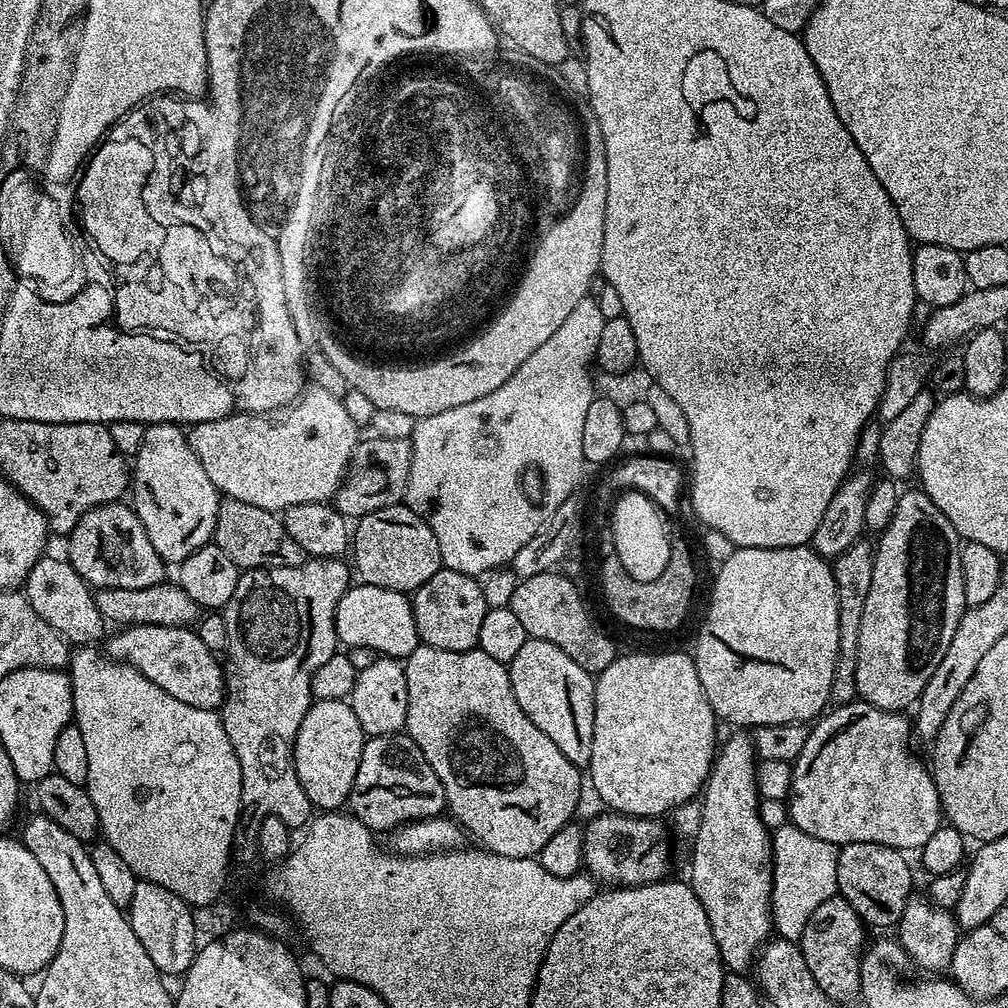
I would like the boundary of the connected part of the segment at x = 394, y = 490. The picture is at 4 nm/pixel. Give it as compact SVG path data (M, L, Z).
M368 438L352 453L348 471L340 482L334 497L334 507L346 518L359 518L374 510L382 510L391 504L403 501L410 478L412 461L412 442L402 438L378 440Z

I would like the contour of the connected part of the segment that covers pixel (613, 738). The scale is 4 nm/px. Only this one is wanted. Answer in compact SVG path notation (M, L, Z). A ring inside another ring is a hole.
M628 652L617 655L606 670L602 670L595 677L596 701L594 702L594 750L590 750L590 762L586 769L586 776L592 779L592 788L596 796L605 804L605 809L616 814L626 816L647 816L649 818L660 818L687 804L693 798L701 795L702 789L712 770L712 761L718 752L718 739L716 740L716 727L718 721L706 694L702 690L702 682L698 682L698 670L695 659L684 652Z

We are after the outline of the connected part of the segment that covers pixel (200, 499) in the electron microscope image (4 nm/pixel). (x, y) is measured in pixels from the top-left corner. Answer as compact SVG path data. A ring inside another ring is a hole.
M149 424L130 472L131 507L136 509L154 550L169 565L179 565L216 535L216 515L222 496L210 482L198 454L178 424Z

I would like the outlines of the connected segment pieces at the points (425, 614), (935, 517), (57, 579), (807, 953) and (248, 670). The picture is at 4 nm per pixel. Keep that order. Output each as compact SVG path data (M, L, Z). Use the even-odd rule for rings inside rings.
M441 566L438 574L430 578L430 582L411 593L410 599L420 643L434 646L434 650L455 652L465 652L479 645L478 634L482 630L482 618L486 618L489 607L482 594L482 583L477 577Z
M916 486L910 489L909 492L907 492L907 490L901 491L900 497L898 498L898 506L894 510L894 518L890 518L890 526L886 526L886 530L879 533L878 540L880 540L880 545L875 545L874 555L872 558L873 578L871 579L870 590L866 597L866 604L863 607L862 622L859 627L858 633L856 695L857 697L859 697L859 699L863 700L865 704L869 704L870 706L874 706L875 708L881 708L882 710L886 710L887 712L903 713L905 710L911 709L913 705L915 705L916 701L919 700L920 695L922 694L922 690L926 686L926 682L930 682L930 674L934 674L934 670L938 670L938 662L942 662L942 654L946 654L946 646L950 646L950 638L954 638L954 630L958 630L958 622L962 618L962 614L964 613L965 608L969 607L968 603L966 602L966 590L962 586L962 558L960 557L960 545L962 541L959 533L957 533L954 526L951 525L950 519L946 518L946 515L943 514L942 510L940 510L938 506L936 506L934 502L931 501L930 497L928 497L923 490Z
M51 554L41 556L24 579L22 591L28 597L30 606L34 606L38 615L50 622L50 626L54 626L54 630L58 630L60 637L67 640L69 645L92 646L100 635L105 635L106 622L102 614L98 614L93 589L76 573L67 559L60 557L59 560Z
M838 894L822 902L822 906L810 914L806 930L802 930L798 945L806 958L806 965L824 995L832 1001L855 1001L860 995L860 957L866 947L864 931L864 921Z
M308 558L305 559L304 563L298 566L282 566L281 568L250 568L241 571L240 577L238 578L238 587L234 589L234 598L230 598L230 602L222 610L224 621L226 622L226 634L228 635L228 650L222 660L222 667L224 670L224 703L220 705L218 711L220 713L220 721L224 724L226 730L226 738L230 738L230 746L234 746L234 754L238 754L238 762L240 763L240 769L242 770L242 794L240 795L240 802L245 813L248 812L260 812L259 814L276 814L281 810L280 808L296 808L299 804L302 804L304 800L304 791L300 785L300 781L296 778L296 771L294 770L294 742L296 741L296 735L298 734L298 726L302 726L302 718L306 718L306 710L310 710L310 706L314 703L314 697L312 695L312 679L314 674L318 670L318 666L324 665L324 663L330 659L338 651L338 641L336 638L336 607L338 602L344 596L345 592L350 587L350 581L348 581L348 572L350 576L350 568L347 563L340 558L333 558L330 560L322 560L319 558Z

